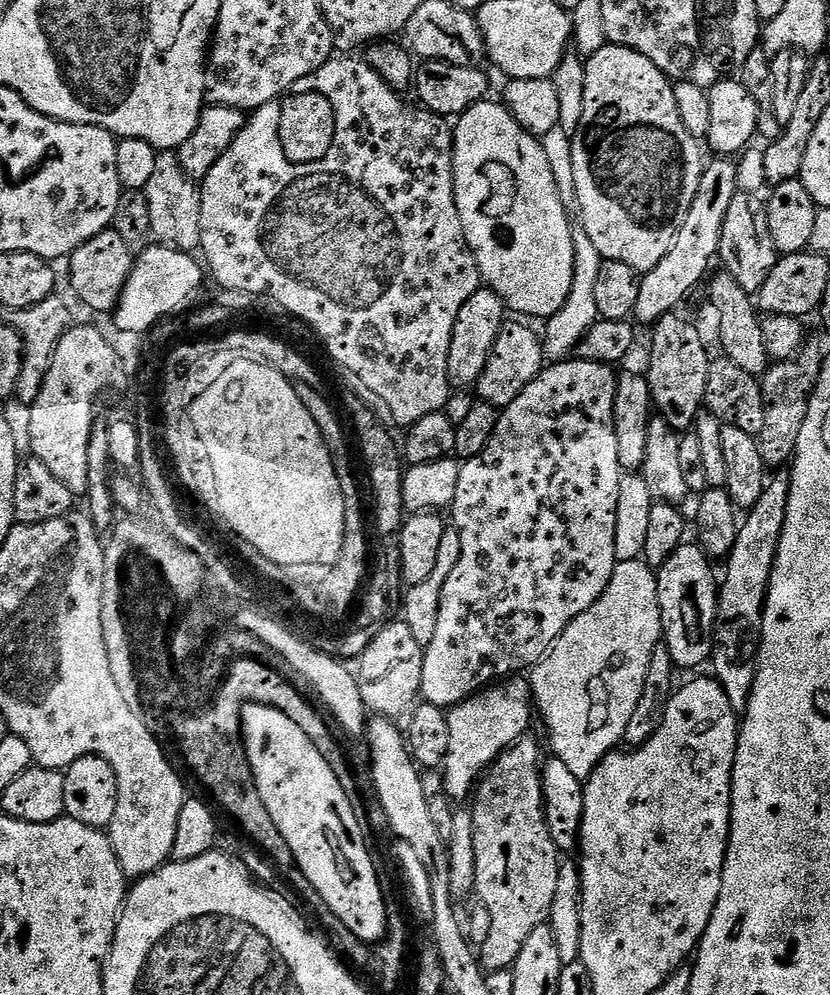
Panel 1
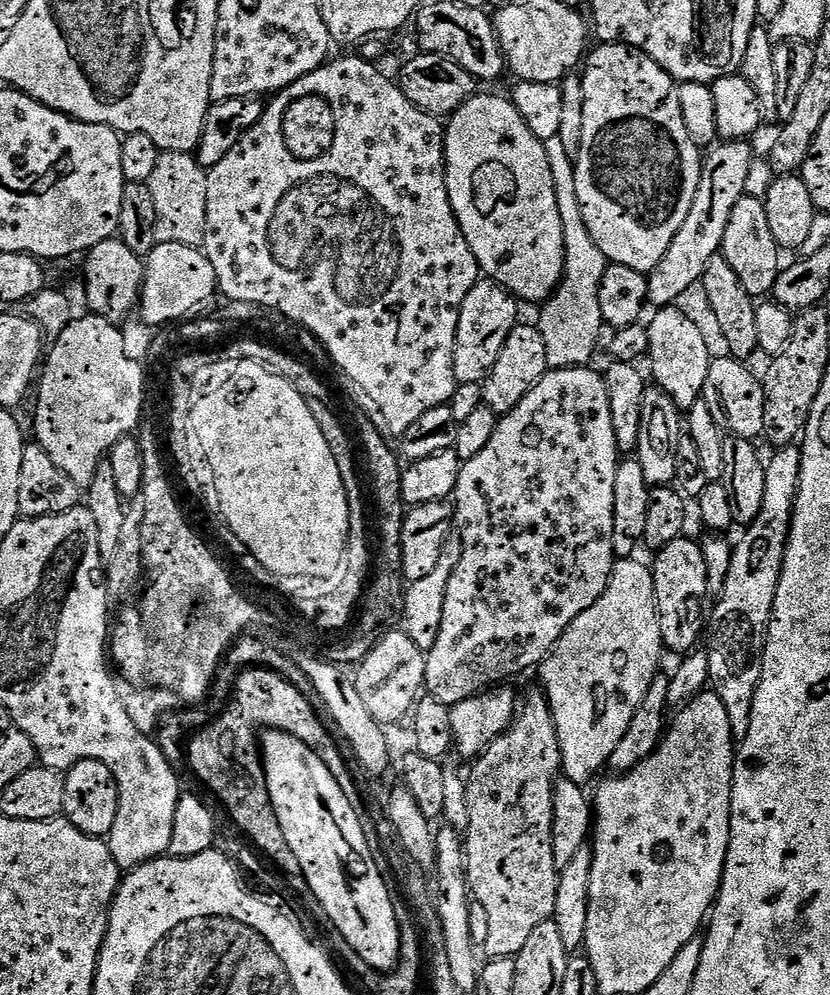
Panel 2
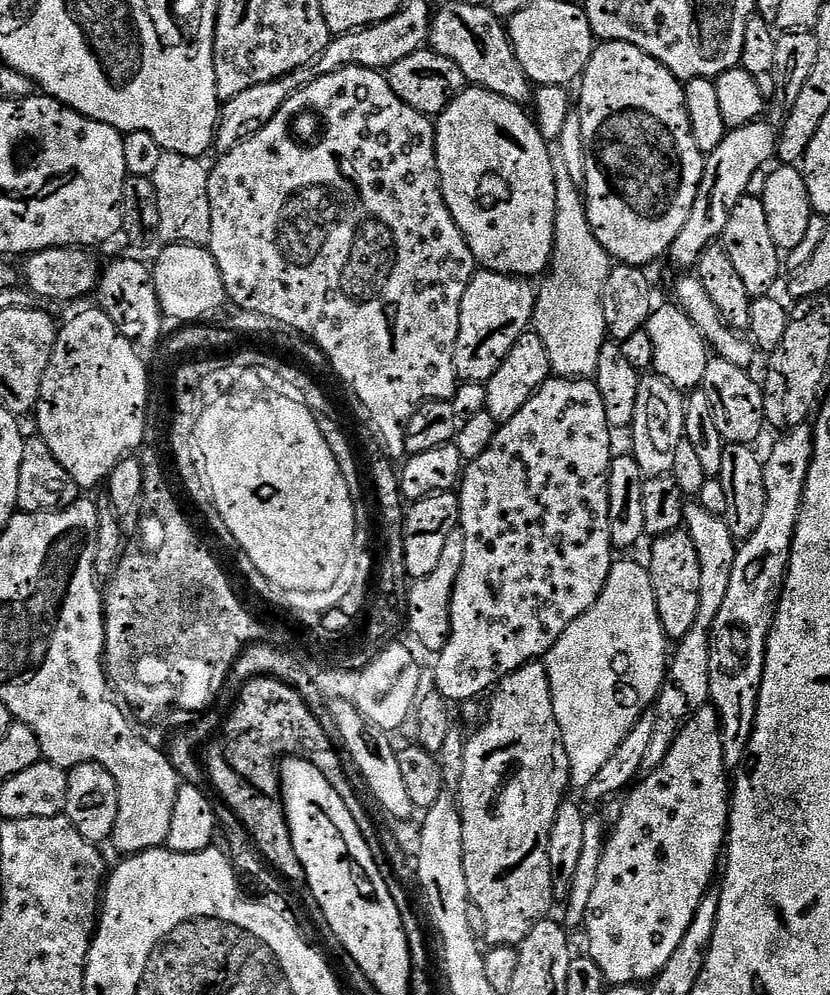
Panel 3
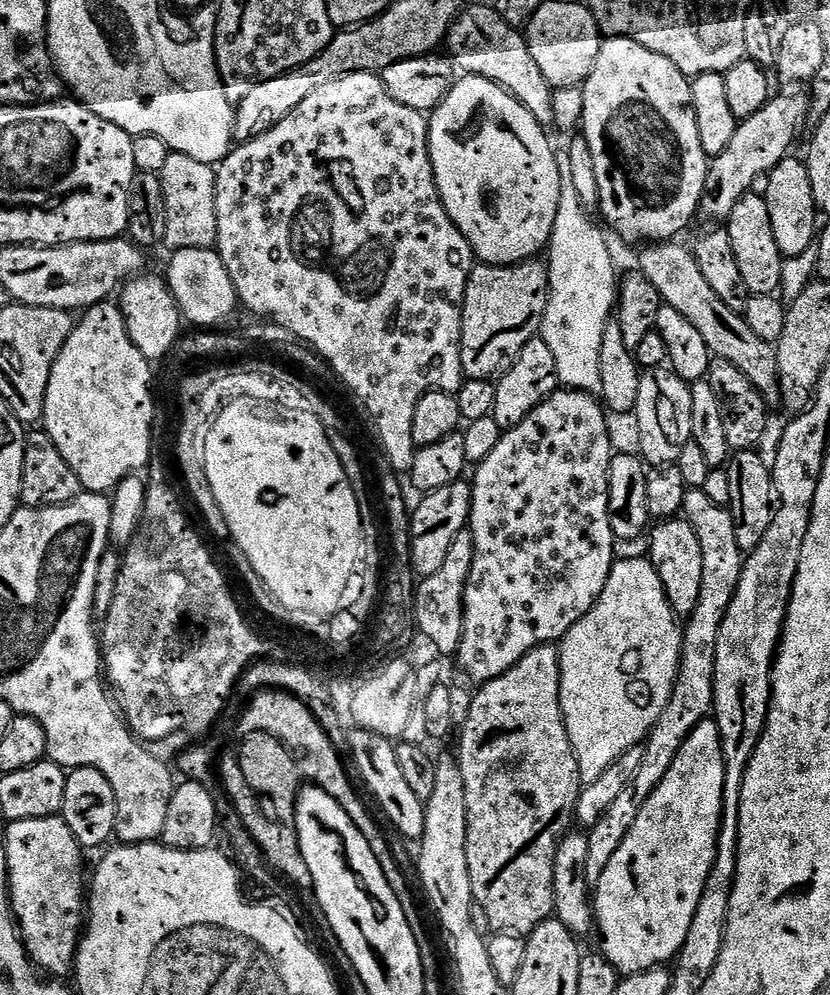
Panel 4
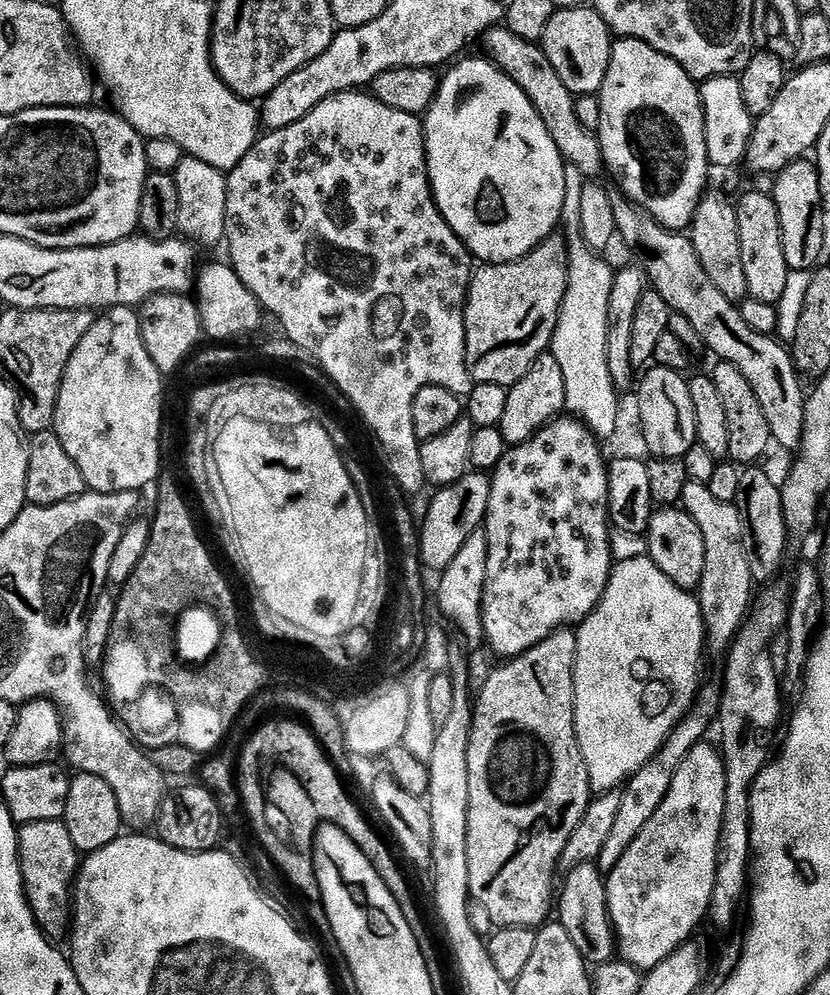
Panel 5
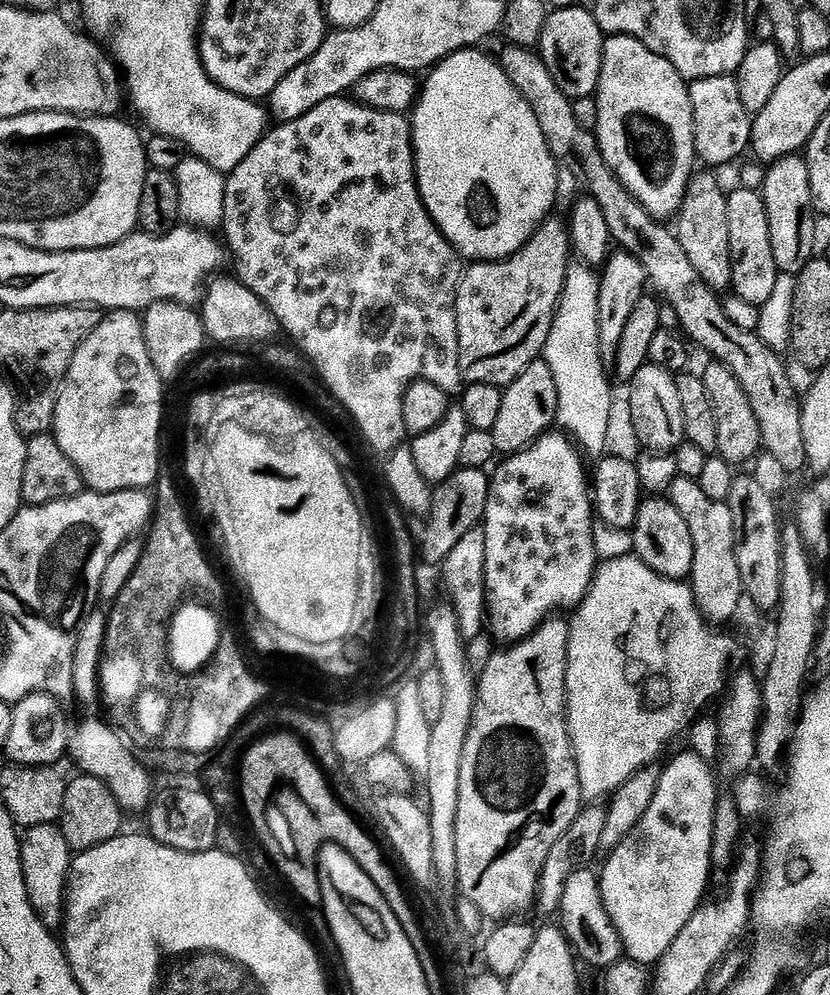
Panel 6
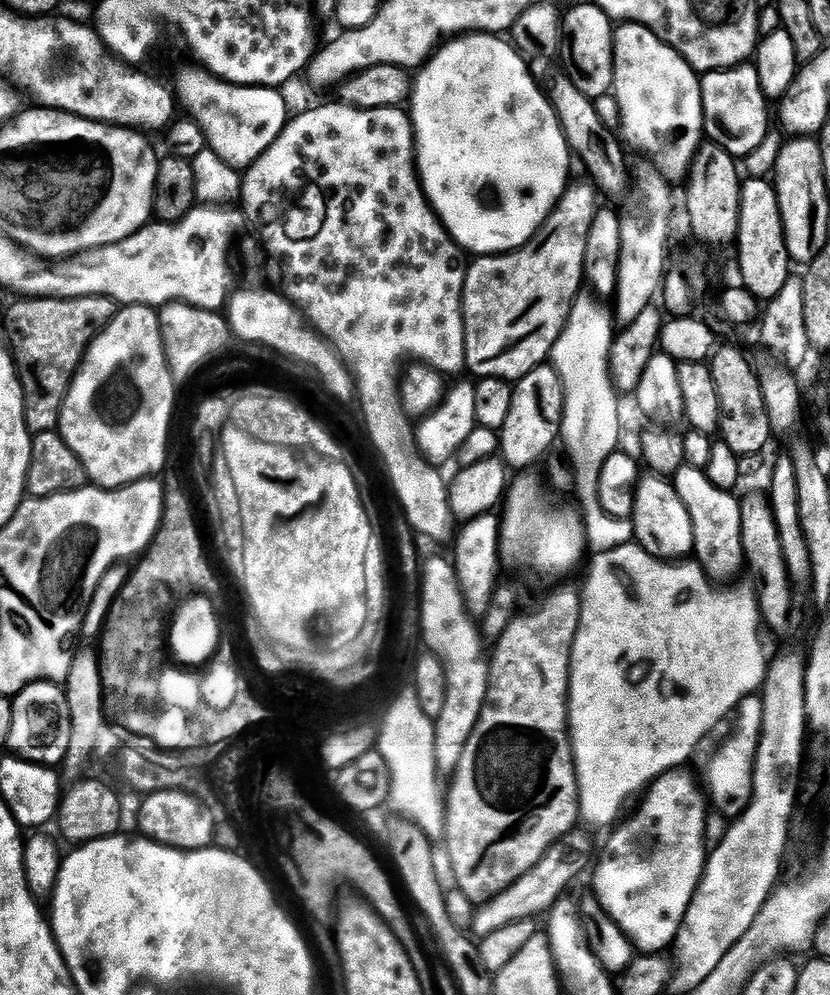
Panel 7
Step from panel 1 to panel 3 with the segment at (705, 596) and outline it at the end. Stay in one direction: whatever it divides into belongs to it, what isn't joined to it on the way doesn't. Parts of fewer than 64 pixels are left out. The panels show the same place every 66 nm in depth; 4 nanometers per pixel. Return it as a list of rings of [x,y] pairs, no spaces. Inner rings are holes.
[[[684,530],[659,536],[651,544],[652,557],[646,560],[646,567],[654,586],[654,598],[658,602],[658,618],[669,641],[678,642],[686,638],[686,634],[690,634],[698,618],[698,598],[702,586],[702,566],[698,566],[698,550],[694,550],[694,542]]]

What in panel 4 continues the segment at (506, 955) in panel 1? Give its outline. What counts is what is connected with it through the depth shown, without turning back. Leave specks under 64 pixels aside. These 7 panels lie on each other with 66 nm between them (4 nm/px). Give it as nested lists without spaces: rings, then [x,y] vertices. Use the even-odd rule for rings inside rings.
[[[541,646],[526,653],[506,674],[494,678],[490,683],[483,685],[480,692],[472,700],[472,705],[466,709],[463,727],[459,729],[460,754],[458,761],[465,783],[466,818],[468,819],[468,833],[466,834],[466,862],[470,870],[470,886],[472,887],[473,901],[484,911],[488,924],[500,934],[527,934],[533,932],[538,925],[553,915],[552,906],[552,879],[554,878],[554,854],[556,845],[561,836],[569,831],[574,820],[576,803],[582,789],[578,762],[574,758],[574,750],[570,746],[570,738],[566,734],[564,715],[560,705],[560,653],[555,647]]]

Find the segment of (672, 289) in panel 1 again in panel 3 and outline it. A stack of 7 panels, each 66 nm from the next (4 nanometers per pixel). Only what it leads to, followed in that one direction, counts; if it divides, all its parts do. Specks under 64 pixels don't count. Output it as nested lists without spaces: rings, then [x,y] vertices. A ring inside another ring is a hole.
[[[757,122],[731,129],[718,150],[707,153],[702,182],[698,186],[690,218],[686,218],[686,226],[682,226],[667,254],[669,261],[673,260],[678,267],[684,268],[680,270],[695,269],[706,249],[723,237],[734,206],[738,206],[743,196],[748,195],[750,178],[754,178],[754,174],[765,167],[764,163],[768,159],[771,161],[775,157],[778,132],[775,127],[772,129],[764,123]]]

